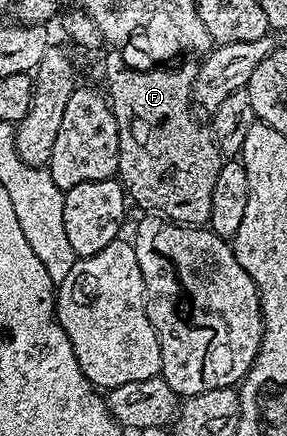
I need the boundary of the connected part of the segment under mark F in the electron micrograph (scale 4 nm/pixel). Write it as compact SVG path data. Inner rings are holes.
M115 52L109 54L107 67L103 70L104 76L107 77L105 94L117 120L119 133L117 178L123 183L128 199L132 203L136 202L143 212L154 211L156 215L166 218L169 222L177 222L181 226L206 227L213 206L213 184L217 180L217 172L223 166L224 159L211 139L210 129L195 119L191 85L195 83L196 67L192 65L179 66L176 70L167 70L171 68L131 70L119 54ZM155 142L163 142L156 154Z

